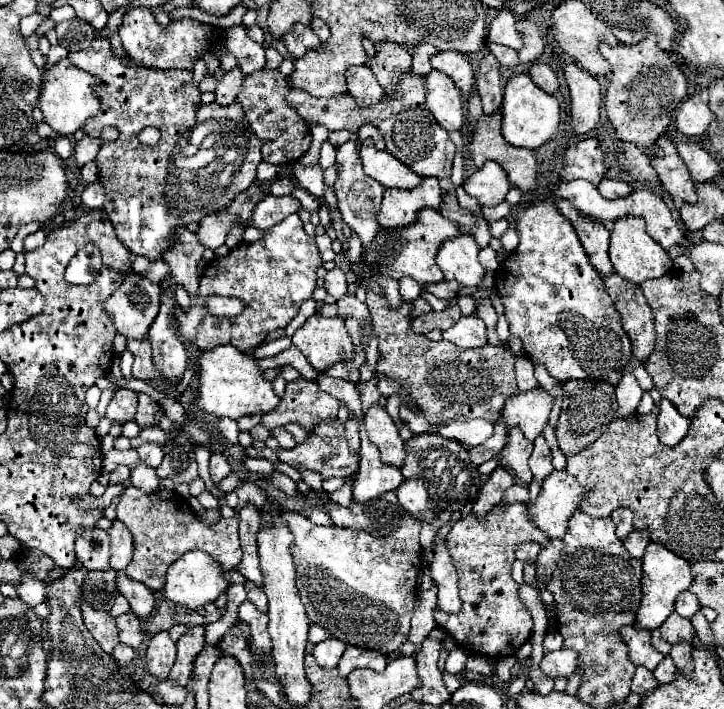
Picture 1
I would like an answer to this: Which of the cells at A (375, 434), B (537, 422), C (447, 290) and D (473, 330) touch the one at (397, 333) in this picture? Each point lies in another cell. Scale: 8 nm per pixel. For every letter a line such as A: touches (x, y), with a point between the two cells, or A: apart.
A: apart
B: touches (505, 401)
C: apart
D: touches (464, 347)

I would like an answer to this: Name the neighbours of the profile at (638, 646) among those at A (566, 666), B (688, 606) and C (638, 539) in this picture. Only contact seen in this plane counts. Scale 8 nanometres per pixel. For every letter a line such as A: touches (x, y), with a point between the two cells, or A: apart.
A: apart
B: apart
C: apart

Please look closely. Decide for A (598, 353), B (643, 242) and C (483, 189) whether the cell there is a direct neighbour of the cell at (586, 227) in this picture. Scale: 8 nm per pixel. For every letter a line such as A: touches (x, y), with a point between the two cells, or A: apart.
A: touches (578, 238)
B: touches (608, 251)
C: apart

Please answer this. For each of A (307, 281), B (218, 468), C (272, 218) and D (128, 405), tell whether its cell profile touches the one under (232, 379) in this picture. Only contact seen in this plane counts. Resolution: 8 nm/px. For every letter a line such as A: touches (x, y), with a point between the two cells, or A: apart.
A: touches (227, 344)
B: apart
C: apart
D: apart

